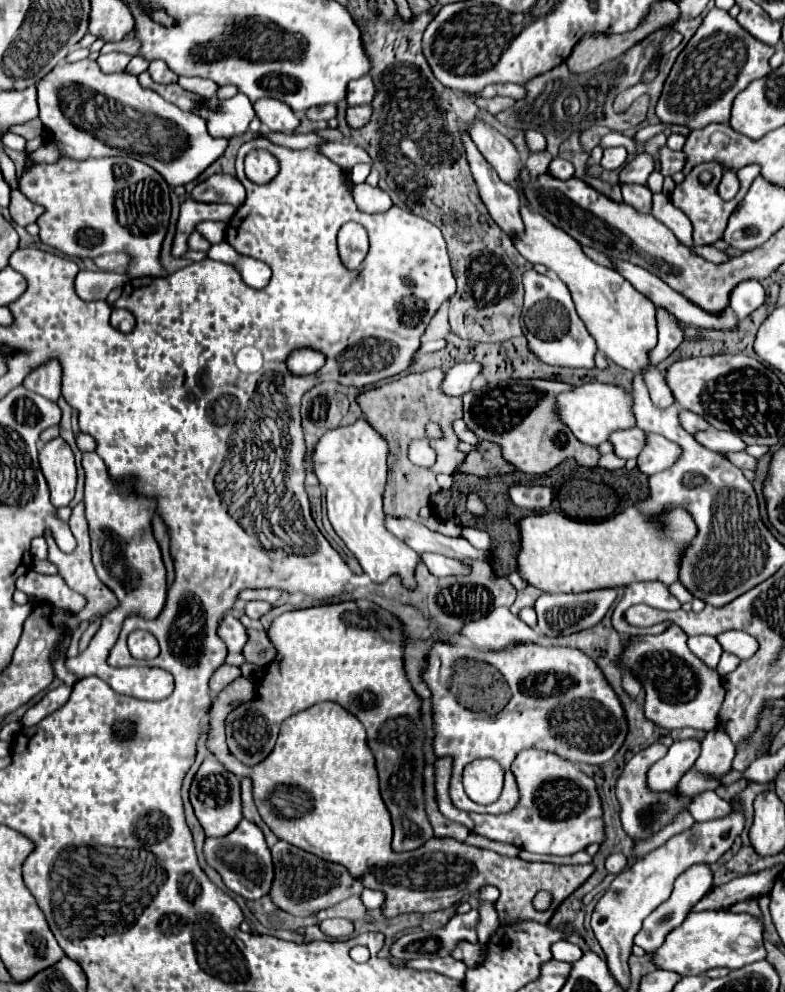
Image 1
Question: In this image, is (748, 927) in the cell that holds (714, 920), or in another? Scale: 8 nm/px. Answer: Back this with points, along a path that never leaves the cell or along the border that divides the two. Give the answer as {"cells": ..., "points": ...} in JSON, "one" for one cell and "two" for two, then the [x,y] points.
{"cells":"one","points":[[731,928]]}

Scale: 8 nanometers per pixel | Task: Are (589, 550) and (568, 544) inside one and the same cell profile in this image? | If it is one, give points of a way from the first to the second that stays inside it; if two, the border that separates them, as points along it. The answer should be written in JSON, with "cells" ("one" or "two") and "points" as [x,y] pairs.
{"cells":"one","points":[[579,549]]}

